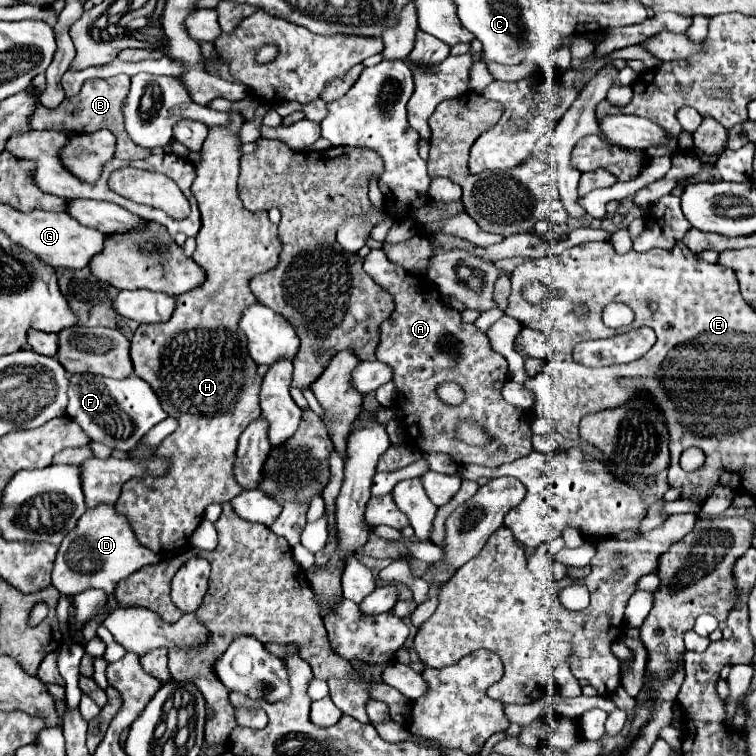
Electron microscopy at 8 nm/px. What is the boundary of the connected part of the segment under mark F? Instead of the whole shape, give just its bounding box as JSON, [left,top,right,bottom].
[67,374,167,452]

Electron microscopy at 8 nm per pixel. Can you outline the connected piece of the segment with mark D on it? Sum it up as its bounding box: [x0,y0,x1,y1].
[51,504,163,596]

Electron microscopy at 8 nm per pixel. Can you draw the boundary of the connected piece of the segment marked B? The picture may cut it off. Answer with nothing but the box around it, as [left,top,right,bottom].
[29,74,151,160]

